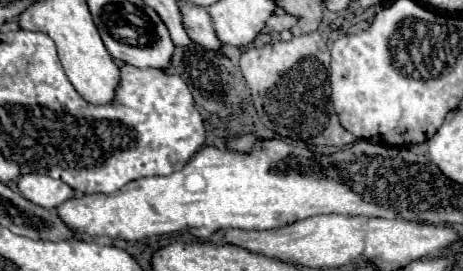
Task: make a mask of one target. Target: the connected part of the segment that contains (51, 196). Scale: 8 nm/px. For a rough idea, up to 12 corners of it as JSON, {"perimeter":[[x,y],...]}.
{"perimeter":[[44,174],[18,178],[18,192],[56,208],[74,196],[62,180]]}

